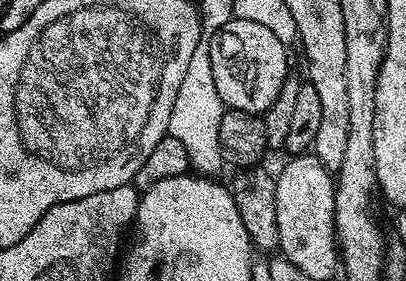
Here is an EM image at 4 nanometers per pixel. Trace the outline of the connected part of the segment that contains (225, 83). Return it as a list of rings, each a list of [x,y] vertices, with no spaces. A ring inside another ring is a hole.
[[[232,19],[226,22],[217,32],[211,33],[208,40],[210,46],[210,66],[214,70],[214,86],[218,86],[218,98],[222,98],[225,109],[246,110],[262,114],[278,98],[282,86],[288,81],[288,51],[286,45],[278,39],[266,26],[258,26],[258,22]]]

